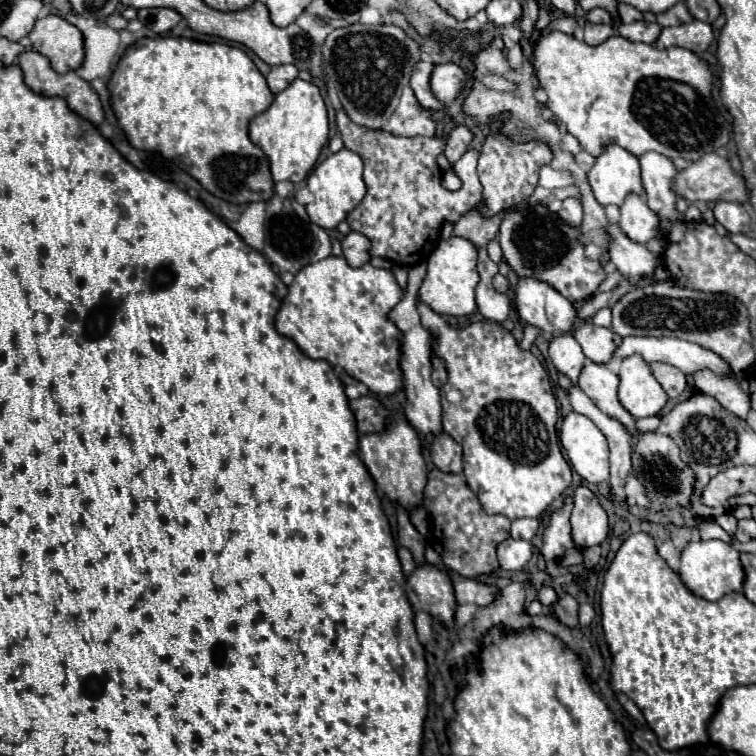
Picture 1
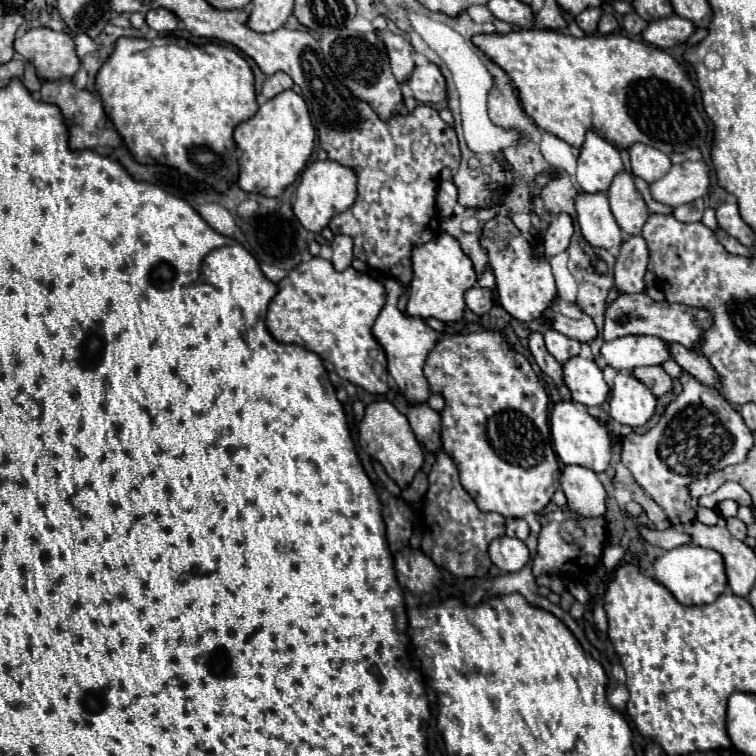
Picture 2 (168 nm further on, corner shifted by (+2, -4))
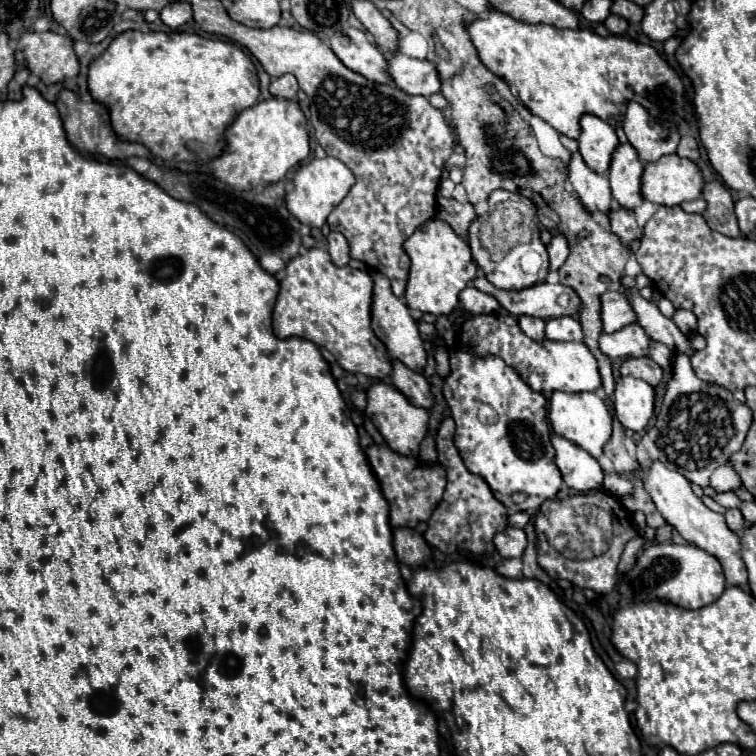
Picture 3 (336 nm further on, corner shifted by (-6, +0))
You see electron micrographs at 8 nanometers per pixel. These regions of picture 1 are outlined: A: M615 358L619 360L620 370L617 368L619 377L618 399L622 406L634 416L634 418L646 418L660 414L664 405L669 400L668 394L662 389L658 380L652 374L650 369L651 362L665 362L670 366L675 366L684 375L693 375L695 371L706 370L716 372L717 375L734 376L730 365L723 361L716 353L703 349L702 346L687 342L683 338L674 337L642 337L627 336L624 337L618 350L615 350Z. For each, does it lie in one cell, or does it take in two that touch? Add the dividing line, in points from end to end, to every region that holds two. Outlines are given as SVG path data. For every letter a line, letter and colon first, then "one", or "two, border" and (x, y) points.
A: two, border (619, 360), (637, 353), (649, 363)

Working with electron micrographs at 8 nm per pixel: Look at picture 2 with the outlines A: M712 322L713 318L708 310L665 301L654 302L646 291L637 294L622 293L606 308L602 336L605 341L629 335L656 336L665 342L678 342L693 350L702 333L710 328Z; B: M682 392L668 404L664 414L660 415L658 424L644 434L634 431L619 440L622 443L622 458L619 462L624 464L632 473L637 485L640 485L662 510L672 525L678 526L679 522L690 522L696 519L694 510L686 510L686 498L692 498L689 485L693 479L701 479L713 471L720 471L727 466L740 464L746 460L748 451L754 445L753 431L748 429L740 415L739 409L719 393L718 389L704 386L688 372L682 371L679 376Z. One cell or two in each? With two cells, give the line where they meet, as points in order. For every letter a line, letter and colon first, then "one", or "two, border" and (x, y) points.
A: one
B: one

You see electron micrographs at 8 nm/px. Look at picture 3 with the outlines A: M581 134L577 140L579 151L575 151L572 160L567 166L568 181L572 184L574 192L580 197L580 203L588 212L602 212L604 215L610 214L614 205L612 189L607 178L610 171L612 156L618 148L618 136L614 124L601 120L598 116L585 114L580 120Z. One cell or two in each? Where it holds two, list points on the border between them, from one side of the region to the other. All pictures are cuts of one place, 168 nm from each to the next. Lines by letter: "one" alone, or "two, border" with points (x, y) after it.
A: two, border (579, 151), (581, 159), (592, 170), (606, 175)

